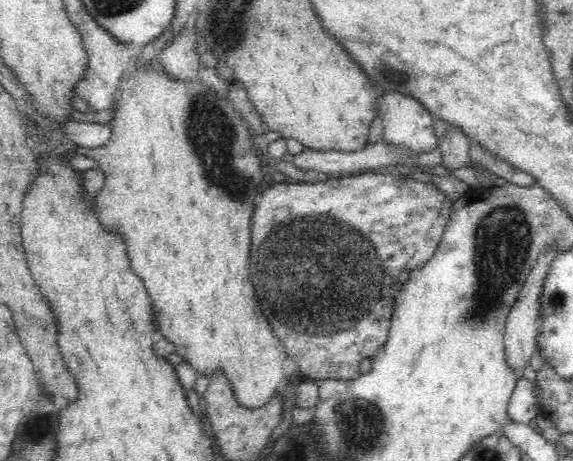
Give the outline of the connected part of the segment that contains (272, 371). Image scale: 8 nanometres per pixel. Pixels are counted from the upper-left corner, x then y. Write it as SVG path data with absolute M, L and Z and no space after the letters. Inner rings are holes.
M159 66L146 68L146 70L132 70L130 79L121 81L116 94L114 116L111 119L112 138L106 146L98 148L84 148L73 146L72 150L79 155L86 155L98 161L98 167L104 171L105 183L102 189L94 195L93 205L96 218L102 229L108 232L120 232L126 242L128 263L134 270L134 274L140 276L144 282L146 291L152 299L152 313L154 313L154 325L158 335L170 341L174 345L173 358L180 362L190 364L197 375L208 375L210 378L218 369L224 371L224 375L233 387L236 401L246 409L260 408L268 404L273 396L288 382L291 375L286 376L283 368L287 352L280 341L272 332L262 309L258 305L254 287L250 283L248 262L250 254L250 220L254 212L254 204L258 198L258 190L264 178L267 164L262 152L251 146L249 138L249 124L241 117L241 114L233 107L233 104L224 97L218 97L216 91L210 85L202 84L198 79L191 81L178 81L167 76Z

